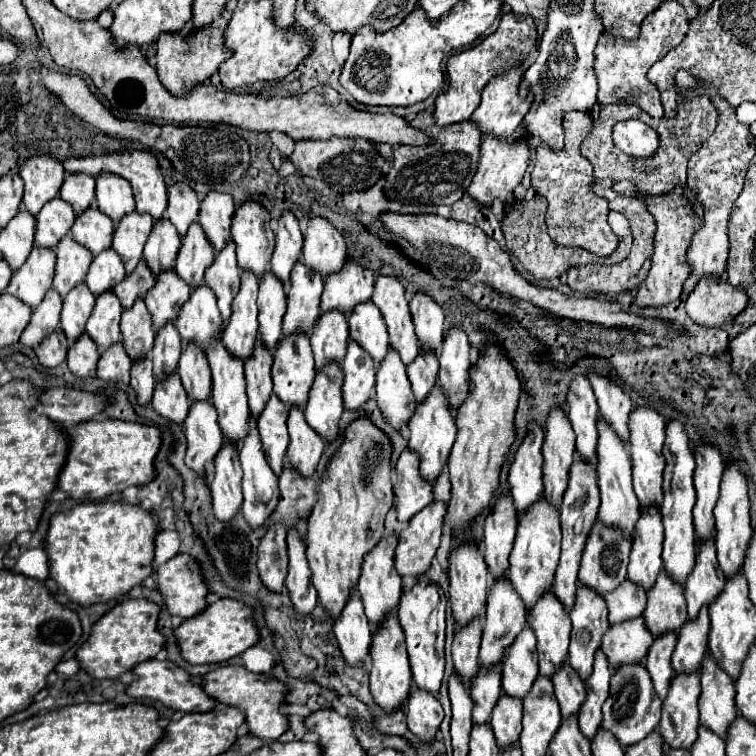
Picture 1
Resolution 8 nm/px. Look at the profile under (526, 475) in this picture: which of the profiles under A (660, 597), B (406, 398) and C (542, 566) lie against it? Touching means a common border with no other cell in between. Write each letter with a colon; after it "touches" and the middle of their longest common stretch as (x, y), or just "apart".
A: apart
B: apart
C: touches (530, 508)

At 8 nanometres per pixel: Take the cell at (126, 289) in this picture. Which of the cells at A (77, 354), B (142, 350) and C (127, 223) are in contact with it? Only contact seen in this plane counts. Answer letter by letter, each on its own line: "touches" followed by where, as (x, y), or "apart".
A: apart
B: touches (133, 303)
C: touches (136, 268)

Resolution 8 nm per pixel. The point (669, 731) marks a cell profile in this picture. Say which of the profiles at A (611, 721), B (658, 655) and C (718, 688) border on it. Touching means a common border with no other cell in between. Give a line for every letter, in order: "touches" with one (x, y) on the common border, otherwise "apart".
A: touches (660, 716)
B: touches (668, 687)
C: touches (698, 700)

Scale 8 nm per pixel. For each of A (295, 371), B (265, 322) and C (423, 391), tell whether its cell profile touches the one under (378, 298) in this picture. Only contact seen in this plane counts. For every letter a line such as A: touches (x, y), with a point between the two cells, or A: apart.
A: apart
B: apart
C: touches (414, 359)

